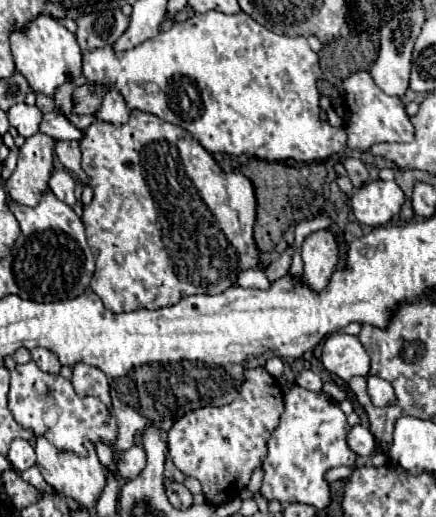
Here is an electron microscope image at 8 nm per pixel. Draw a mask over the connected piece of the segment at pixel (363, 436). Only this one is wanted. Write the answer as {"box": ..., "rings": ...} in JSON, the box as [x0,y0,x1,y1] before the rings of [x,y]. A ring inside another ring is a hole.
{"box":[348,425,376,457],"rings":[[[362,425],[352,427],[352,431],[350,431],[350,435],[348,435],[348,443],[350,443],[350,447],[352,447],[358,455],[362,455],[362,457],[372,455],[374,449],[376,449],[374,435],[370,433],[370,429],[366,429],[366,427],[362,427]]]}

